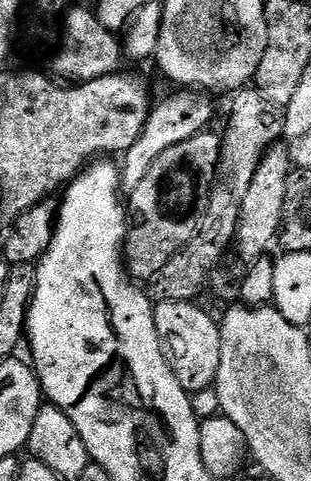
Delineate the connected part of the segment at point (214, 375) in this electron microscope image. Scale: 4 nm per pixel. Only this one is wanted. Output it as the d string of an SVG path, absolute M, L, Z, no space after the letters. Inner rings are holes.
M158 301L154 306L154 318L158 334L170 359L170 366L180 379L180 387L191 395L211 388L217 382L220 371L222 327L210 313L192 301Z

